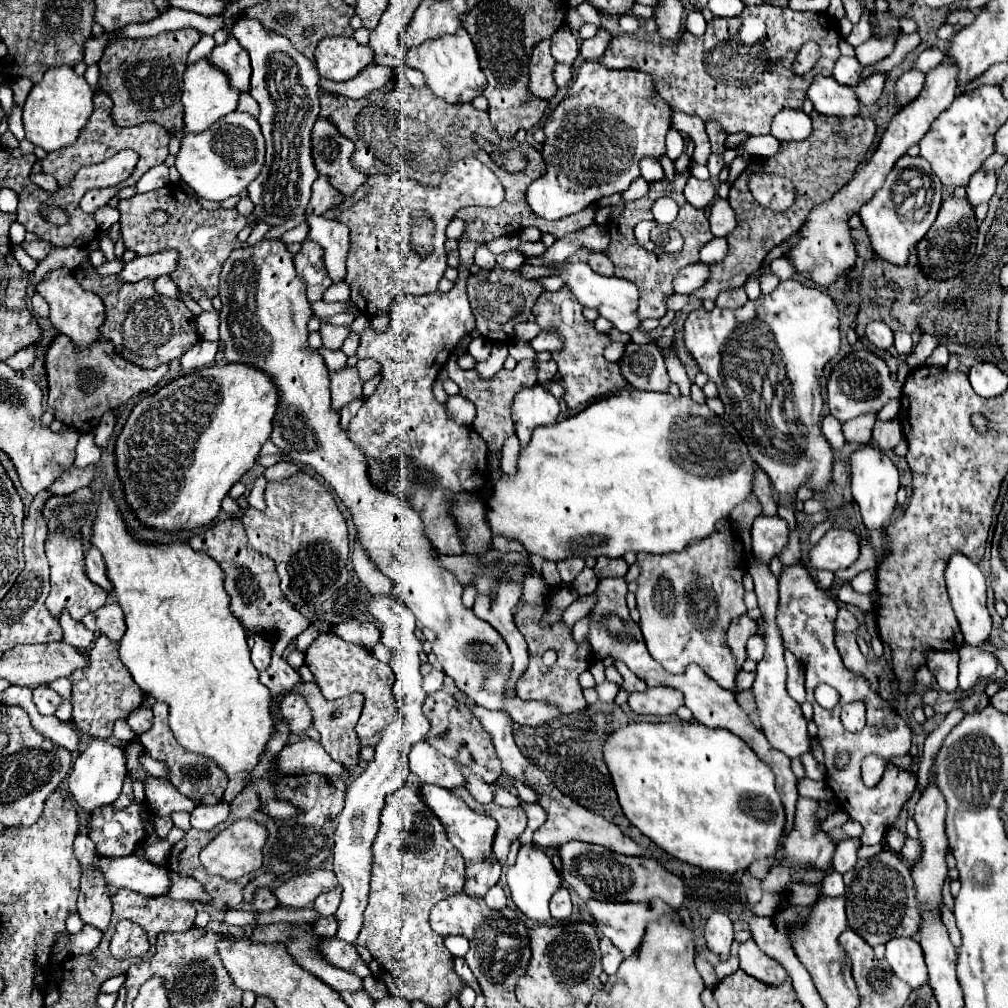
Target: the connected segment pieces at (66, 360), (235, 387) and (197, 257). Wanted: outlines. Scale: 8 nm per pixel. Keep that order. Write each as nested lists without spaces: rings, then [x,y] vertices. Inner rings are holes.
[[[59,334],[47,350],[45,366],[49,380],[47,406],[57,410],[57,420],[63,420],[67,426],[73,424],[73,428],[79,432],[95,430],[107,410],[115,410],[119,404],[125,404],[131,396],[137,396],[157,386],[169,372],[169,364],[161,364],[153,370],[143,370],[127,362],[125,358],[115,354],[113,344],[109,340],[99,340],[89,350],[75,352],[73,342],[63,334]]]
[[[211,364],[143,398],[131,410],[115,442],[115,470],[135,518],[143,526],[161,532],[195,530],[215,520],[227,492],[255,464],[261,446],[269,440],[277,400],[279,394],[271,378],[245,364]]]
[[[165,186],[147,194],[135,194],[129,200],[121,200],[117,210],[121,212],[121,232],[127,250],[135,250],[139,256],[157,254],[159,250],[175,248],[179,252],[179,266],[171,274],[177,288],[189,294],[193,300],[201,296],[215,298],[219,272],[229,254],[239,248],[237,234],[245,228],[247,218],[237,212],[237,208],[229,210],[205,210],[199,202],[183,192],[181,186]],[[163,210],[169,214],[165,226],[155,226],[149,222],[151,212]]]

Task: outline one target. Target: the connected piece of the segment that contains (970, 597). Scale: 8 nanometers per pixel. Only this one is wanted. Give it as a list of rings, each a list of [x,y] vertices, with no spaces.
[[[953,554],[945,568],[945,582],[947,582],[947,592],[949,592],[949,598],[951,598],[951,604],[959,620],[965,642],[971,646],[981,646],[991,634],[991,616],[985,604],[985,590],[987,590],[985,576],[981,574],[979,566],[973,564],[967,556]]]

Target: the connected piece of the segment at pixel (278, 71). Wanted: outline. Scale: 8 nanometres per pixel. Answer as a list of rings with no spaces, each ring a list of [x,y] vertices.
[[[239,18],[231,32],[251,56],[253,76],[249,92],[261,106],[257,120],[267,144],[263,170],[247,186],[249,198],[255,204],[251,216],[269,226],[285,224],[293,214],[305,212],[311,184],[319,176],[311,158],[311,128],[319,116],[319,72],[307,56],[293,48],[289,38],[267,30],[257,18]]]

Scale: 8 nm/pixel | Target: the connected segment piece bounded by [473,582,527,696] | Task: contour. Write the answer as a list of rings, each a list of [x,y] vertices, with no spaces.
[[[503,582],[503,586],[499,586],[499,590],[491,598],[479,594],[473,604],[475,614],[487,620],[503,636],[503,640],[511,650],[511,656],[515,658],[511,672],[511,686],[507,690],[507,694],[511,696],[515,694],[517,680],[527,670],[527,642],[513,622],[513,608],[519,604],[521,590],[523,590],[521,582]]]

